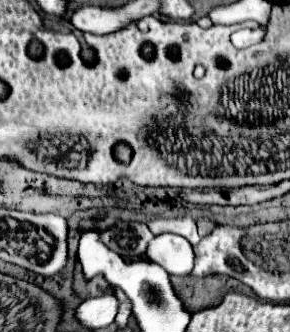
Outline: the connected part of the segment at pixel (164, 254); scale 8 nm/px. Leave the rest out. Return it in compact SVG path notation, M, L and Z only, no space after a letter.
M171 233L157 235L147 247L147 257L159 263L169 275L189 275L195 259L189 241Z

